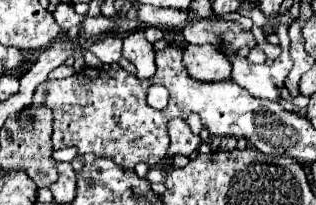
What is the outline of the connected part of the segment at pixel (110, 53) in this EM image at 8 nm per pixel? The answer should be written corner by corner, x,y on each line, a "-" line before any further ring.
102,36
102,40
92,42
88,48
102,64
114,64
122,58
122,38
120,36

